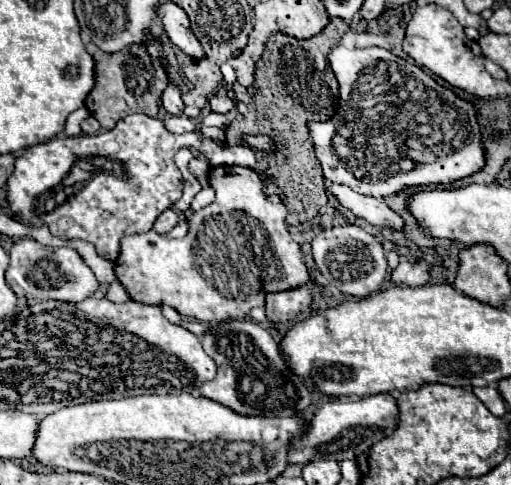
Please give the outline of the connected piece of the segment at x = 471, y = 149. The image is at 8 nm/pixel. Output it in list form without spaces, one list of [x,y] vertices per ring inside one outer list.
[[[339,44],[327,58],[339,82],[339,106],[329,120],[311,120],[307,124],[327,184],[347,184],[359,194],[383,198],[395,196],[407,186],[449,184],[471,176],[485,166],[477,110],[471,102],[459,98],[447,84],[437,82],[417,64],[411,64],[383,48],[345,48]]]

